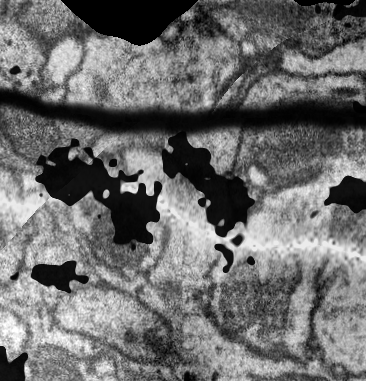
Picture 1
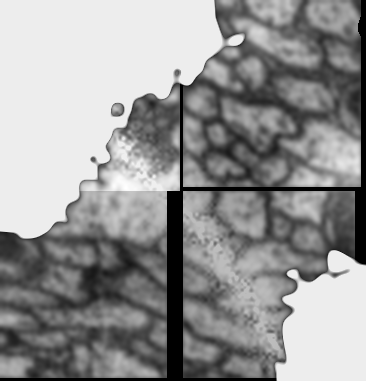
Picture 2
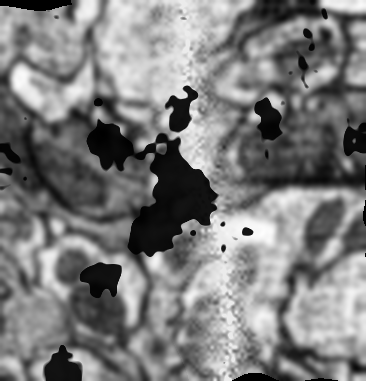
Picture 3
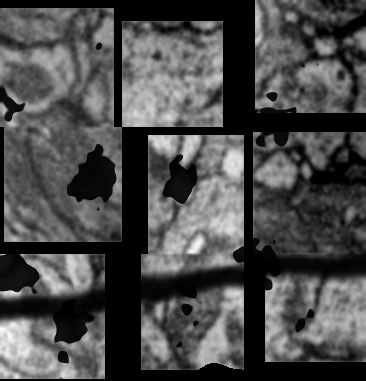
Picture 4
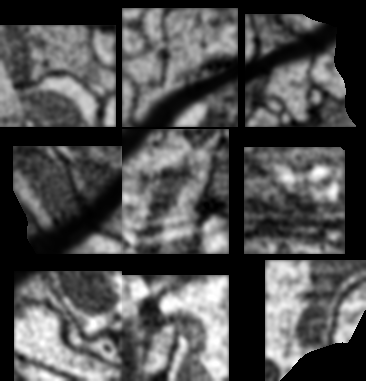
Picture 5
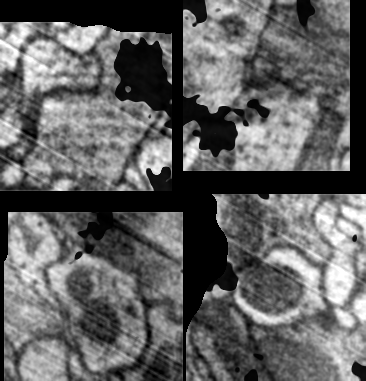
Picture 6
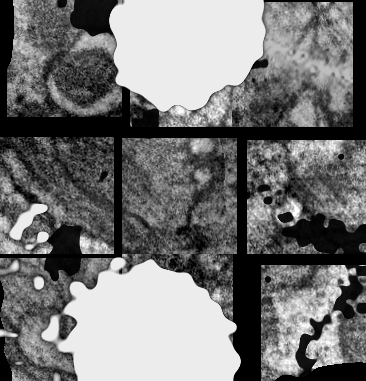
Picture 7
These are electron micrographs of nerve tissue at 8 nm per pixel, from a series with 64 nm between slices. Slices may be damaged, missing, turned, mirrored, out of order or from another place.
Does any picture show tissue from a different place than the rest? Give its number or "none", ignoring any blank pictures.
2

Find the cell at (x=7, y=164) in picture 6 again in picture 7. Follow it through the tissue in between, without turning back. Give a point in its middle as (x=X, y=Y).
(x=201, y=147)

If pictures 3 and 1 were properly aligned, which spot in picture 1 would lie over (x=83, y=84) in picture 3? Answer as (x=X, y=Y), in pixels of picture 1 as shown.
(x=46, y=84)

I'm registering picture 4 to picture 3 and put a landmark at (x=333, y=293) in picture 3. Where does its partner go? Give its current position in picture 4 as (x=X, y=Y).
(x=330, y=287)

